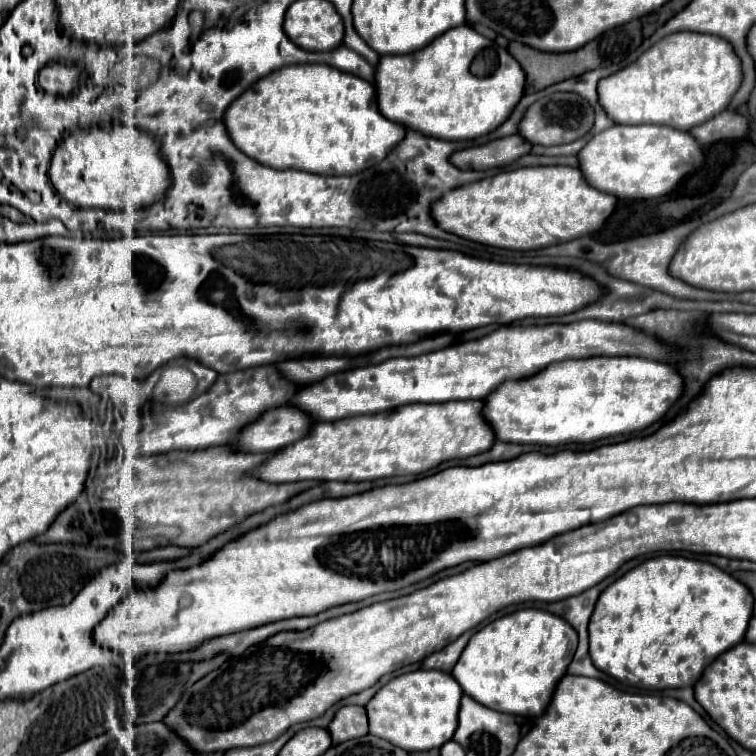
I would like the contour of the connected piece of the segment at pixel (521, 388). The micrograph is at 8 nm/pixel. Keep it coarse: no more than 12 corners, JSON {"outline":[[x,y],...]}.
{"outline":[[561,361],[503,381],[483,417],[507,443],[587,443],[655,423],[671,365]]}

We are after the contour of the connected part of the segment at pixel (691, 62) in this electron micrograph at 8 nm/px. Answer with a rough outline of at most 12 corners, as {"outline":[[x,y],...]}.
{"outline":[[681,31],[601,79],[615,123],[687,131],[739,89],[727,41]]}

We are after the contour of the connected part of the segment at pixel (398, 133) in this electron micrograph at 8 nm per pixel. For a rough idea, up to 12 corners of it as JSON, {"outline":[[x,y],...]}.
{"outline":[[289,65],[223,115],[239,151],[273,169],[347,175],[405,127],[375,87]]}

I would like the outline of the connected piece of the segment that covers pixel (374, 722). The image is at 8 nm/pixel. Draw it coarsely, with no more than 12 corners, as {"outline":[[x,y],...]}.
{"outline":[[449,673],[391,679],[365,705],[369,733],[441,747],[463,689]]}

